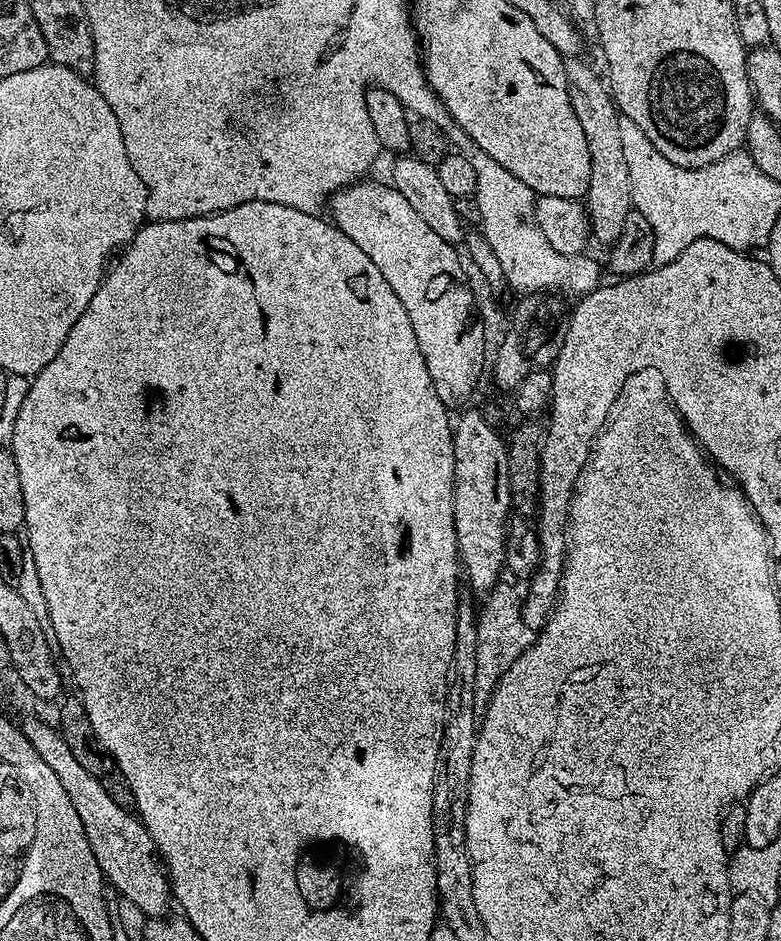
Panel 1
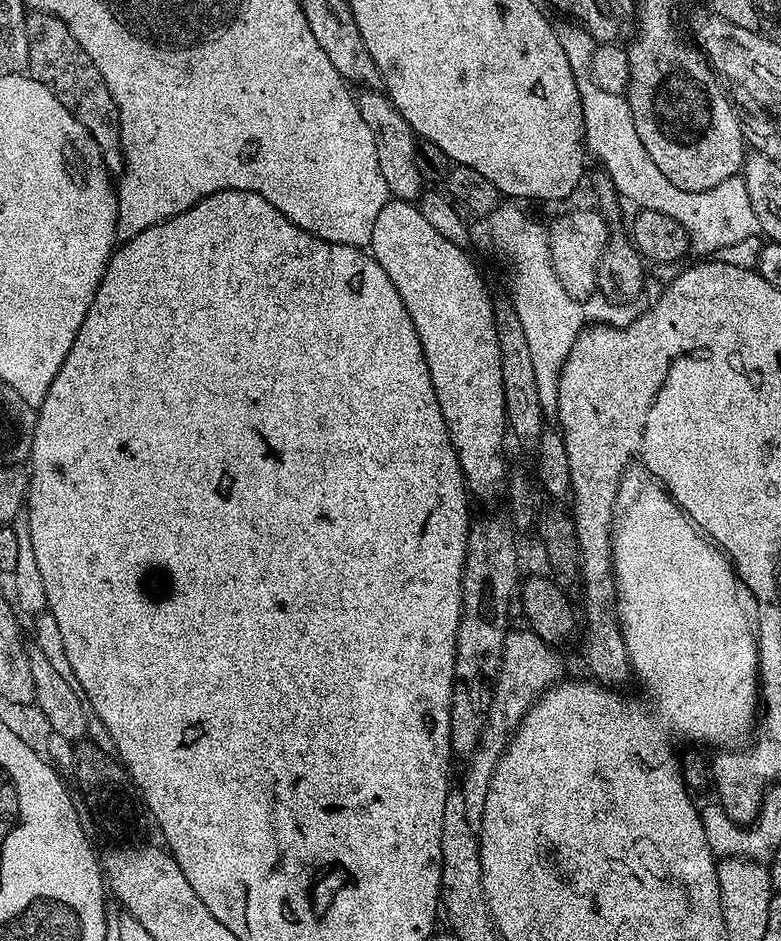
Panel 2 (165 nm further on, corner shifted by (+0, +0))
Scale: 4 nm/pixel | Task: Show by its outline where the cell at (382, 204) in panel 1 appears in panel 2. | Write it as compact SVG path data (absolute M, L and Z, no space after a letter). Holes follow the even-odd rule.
M392 198L386 206L382 206L382 210L378 210L370 255L382 266L382 270L386 270L386 278L394 282L398 298L402 298L406 314L410 314L412 324L418 330L426 366L434 382L434 394L438 394L442 418L460 459L460 470L472 476L472 484L476 484L476 488L484 488L489 482L495 482L496 476L500 476L500 456L496 456L496 448L500 448L502 423L500 364L496 364L496 339L490 331L488 300L483 300L490 292L484 286L475 262L464 251L461 245L442 238L442 234L438 234L438 230L434 230L434 226L422 218L415 203Z

